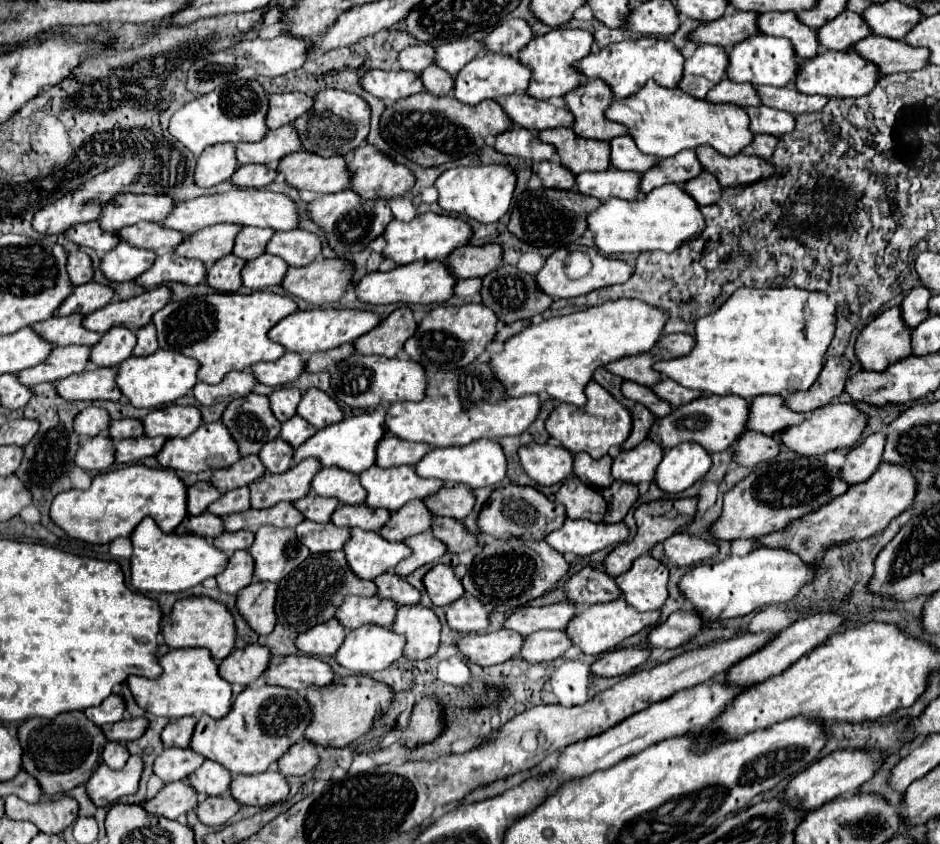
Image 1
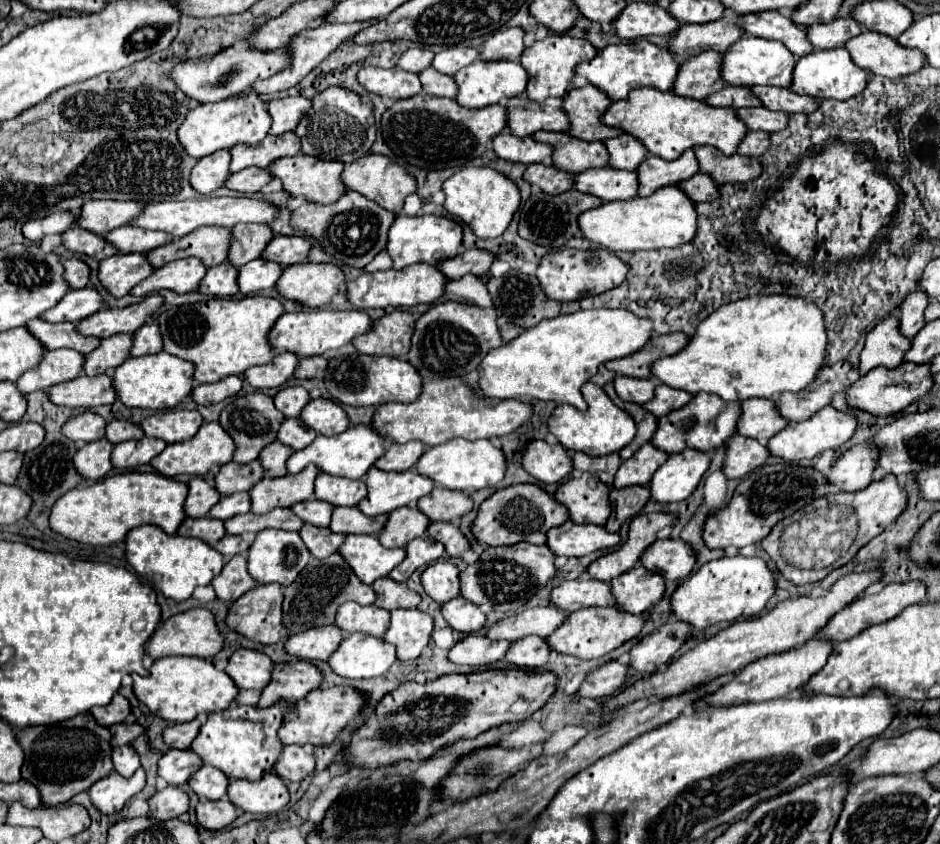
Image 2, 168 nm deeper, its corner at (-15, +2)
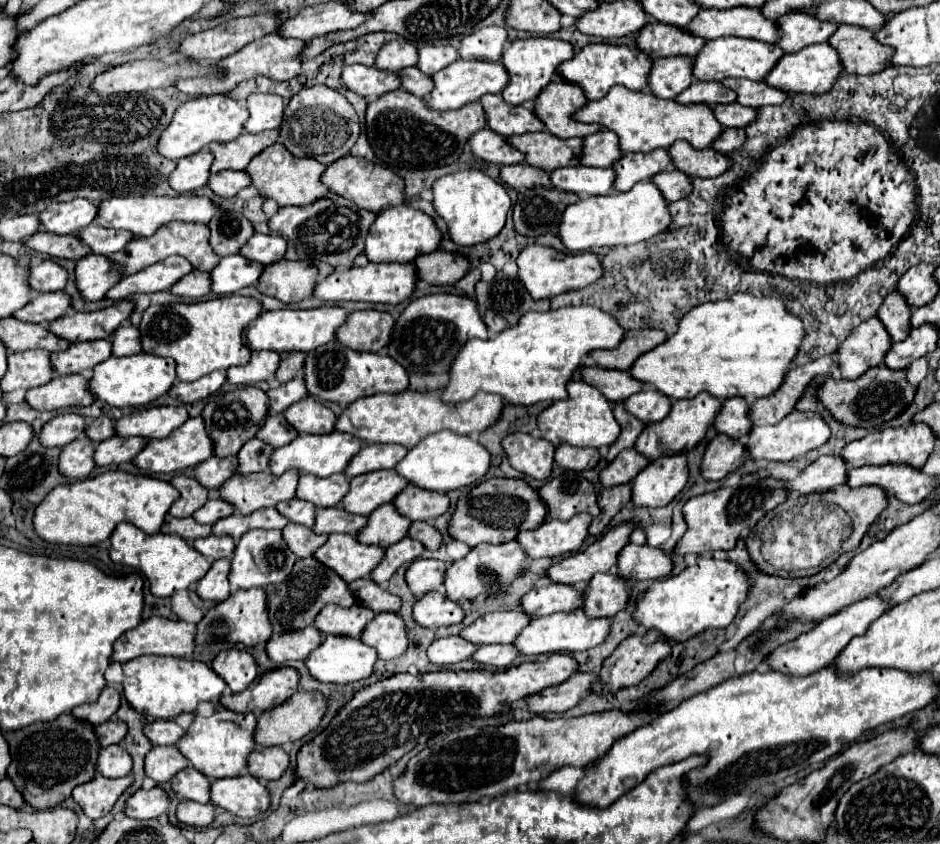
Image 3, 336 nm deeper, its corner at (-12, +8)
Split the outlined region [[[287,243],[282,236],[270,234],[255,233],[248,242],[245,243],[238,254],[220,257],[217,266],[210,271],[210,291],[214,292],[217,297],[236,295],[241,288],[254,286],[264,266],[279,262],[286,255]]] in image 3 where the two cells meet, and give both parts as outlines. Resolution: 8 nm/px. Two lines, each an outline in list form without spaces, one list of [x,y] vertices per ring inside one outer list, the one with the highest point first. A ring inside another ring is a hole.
[[[255,233],[245,243],[238,254],[249,260],[250,263],[258,263],[264,266],[279,262],[286,255],[287,243],[282,236]]]
[[[240,254],[220,257],[217,266],[210,271],[210,291],[217,297],[236,295],[241,288],[254,286],[264,265],[250,263]]]

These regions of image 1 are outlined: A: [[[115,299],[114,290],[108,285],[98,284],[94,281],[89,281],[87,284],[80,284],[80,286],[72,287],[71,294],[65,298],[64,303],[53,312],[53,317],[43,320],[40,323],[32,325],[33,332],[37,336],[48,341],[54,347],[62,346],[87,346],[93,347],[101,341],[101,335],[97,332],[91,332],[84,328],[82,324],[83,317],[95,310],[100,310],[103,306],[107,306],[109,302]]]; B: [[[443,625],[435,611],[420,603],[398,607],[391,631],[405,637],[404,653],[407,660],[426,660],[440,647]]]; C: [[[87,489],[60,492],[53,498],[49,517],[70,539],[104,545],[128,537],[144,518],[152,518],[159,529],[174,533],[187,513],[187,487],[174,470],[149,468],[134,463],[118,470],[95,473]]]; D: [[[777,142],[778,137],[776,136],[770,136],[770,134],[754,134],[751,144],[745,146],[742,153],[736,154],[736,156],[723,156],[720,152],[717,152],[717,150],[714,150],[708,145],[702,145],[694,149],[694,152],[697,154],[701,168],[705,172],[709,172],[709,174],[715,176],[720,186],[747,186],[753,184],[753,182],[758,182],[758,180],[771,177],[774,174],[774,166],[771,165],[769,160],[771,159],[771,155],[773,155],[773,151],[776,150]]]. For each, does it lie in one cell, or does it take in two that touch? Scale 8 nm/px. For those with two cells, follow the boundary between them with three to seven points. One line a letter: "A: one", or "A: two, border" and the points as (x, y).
A: two, border (84, 316), (81, 313), (71, 313), (69, 315), (53, 317)
B: one
C: one
D: two, border (742, 153), (759, 155), (768, 161)

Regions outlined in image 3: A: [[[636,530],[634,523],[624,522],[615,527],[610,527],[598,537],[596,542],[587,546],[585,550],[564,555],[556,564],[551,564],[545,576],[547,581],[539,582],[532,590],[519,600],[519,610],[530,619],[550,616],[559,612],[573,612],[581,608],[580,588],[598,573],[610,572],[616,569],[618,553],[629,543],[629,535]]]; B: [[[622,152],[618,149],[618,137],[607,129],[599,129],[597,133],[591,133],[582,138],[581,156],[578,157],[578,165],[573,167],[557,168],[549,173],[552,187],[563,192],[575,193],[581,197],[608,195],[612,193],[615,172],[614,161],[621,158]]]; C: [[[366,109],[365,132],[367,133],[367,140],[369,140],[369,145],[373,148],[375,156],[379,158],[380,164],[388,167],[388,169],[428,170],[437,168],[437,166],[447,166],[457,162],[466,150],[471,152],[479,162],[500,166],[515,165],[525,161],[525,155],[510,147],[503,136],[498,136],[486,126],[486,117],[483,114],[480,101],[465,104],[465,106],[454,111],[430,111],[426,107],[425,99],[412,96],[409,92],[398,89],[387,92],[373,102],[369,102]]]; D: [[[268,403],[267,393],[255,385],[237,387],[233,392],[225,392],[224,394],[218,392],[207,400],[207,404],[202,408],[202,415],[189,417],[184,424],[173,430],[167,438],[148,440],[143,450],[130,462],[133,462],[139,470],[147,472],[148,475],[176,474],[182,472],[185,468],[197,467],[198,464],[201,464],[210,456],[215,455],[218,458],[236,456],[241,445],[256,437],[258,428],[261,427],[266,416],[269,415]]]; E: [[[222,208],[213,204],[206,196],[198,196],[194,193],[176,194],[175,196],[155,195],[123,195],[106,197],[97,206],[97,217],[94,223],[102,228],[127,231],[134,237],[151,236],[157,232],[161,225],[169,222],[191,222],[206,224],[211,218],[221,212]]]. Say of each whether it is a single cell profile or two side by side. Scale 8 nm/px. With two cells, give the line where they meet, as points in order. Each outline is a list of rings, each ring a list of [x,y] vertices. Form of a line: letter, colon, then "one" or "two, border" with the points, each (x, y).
A: two, border (546, 581), (573, 584), (578, 587)
B: two, border (578, 165), (595, 166), (612, 167)
C: two, border (486, 126), (475, 131), (465, 141), (467, 149)
D: two, border (202, 415), (204, 429), (212, 441), (213, 455)
E: one

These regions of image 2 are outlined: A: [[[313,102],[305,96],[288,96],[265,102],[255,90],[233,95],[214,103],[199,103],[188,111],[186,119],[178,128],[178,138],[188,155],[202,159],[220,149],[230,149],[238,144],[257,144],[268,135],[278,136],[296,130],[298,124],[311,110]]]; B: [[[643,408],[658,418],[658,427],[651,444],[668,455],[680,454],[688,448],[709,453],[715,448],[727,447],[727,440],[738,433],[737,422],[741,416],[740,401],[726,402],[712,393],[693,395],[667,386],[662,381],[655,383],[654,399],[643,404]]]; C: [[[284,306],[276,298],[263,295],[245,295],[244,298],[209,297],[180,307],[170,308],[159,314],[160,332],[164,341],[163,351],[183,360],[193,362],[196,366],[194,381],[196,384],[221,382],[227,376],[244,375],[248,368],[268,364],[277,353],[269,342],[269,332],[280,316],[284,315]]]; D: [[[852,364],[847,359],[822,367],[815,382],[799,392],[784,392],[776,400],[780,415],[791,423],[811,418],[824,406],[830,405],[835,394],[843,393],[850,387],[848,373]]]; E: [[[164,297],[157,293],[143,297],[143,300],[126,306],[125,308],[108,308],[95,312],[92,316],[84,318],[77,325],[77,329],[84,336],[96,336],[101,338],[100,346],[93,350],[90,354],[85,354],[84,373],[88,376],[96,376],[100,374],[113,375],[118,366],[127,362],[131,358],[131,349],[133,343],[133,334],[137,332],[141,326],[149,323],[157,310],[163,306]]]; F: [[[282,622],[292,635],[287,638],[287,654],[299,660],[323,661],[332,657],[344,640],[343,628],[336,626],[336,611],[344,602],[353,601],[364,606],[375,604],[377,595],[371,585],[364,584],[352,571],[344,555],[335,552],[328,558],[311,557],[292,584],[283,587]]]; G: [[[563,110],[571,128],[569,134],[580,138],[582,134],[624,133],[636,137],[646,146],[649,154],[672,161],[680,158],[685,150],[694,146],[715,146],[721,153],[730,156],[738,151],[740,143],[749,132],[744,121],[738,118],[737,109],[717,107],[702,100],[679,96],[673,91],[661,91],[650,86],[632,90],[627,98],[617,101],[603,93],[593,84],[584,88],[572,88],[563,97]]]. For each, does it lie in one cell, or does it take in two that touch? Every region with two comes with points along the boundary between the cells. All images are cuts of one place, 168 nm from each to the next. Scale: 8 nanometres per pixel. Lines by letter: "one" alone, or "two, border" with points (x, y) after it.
A: two, border (267, 102), (267, 111), (271, 116), (269, 134)
B: two, border (693, 395), (684, 405), (677, 409), (672, 409), (658, 419)
C: one
D: one
E: two, border (132, 335), (129, 332), (123, 332), (101, 339)
F: two, border (335, 623), (311, 627), (292, 634)
G: two, border (612, 100), (601, 121), (609, 126), (619, 127), (624, 132)

